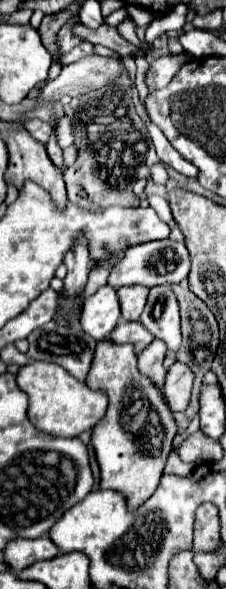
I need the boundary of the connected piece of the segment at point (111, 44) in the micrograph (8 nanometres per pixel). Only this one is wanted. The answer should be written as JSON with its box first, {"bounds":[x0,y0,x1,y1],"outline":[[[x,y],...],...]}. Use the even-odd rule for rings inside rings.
{"bounds":[74,24,138,56],"outline":[[[78,24],[78,26],[74,28],[74,32],[76,32],[78,36],[82,36],[84,40],[92,42],[92,44],[100,44],[100,46],[112,48],[112,50],[120,52],[122,56],[136,56],[136,52],[138,52],[136,46],[132,46],[126,38],[120,36],[118,28],[112,28],[112,26],[108,26],[108,24],[100,26],[98,30],[86,30],[86,26]]]}

